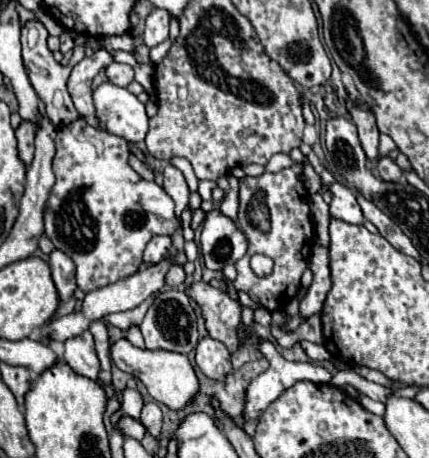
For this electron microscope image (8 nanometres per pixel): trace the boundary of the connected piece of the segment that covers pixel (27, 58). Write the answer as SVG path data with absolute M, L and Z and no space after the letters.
M29 21L23 25L23 35L21 35L21 43L23 43L23 61L25 61L25 69L29 75L29 81L33 85L33 89L37 91L39 99L45 103L45 115L47 119L55 125L55 127L65 127L69 123L73 123L79 113L75 111L69 91L67 91L67 75L71 73L71 67L63 67L61 63L57 63L51 55L51 51L47 49L47 29L37 21Z

